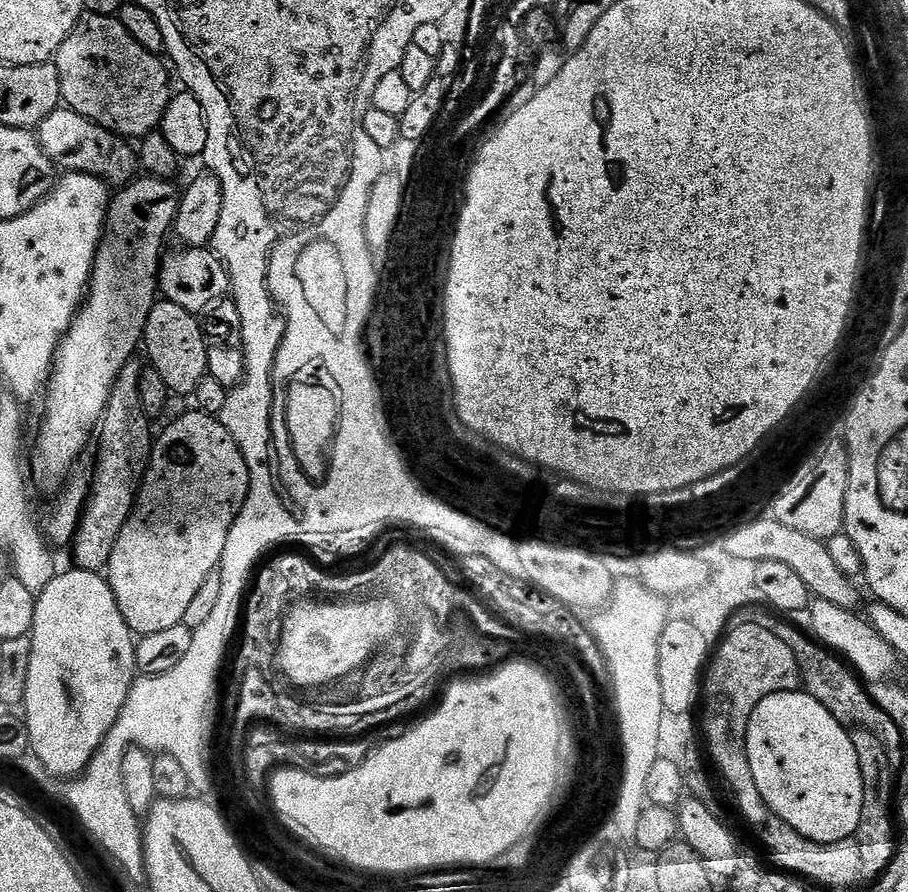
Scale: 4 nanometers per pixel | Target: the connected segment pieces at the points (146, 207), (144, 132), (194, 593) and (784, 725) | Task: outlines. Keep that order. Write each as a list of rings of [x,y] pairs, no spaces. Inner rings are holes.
[[[145,175],[144,180],[141,178],[133,179],[131,184],[123,185],[119,189],[120,192],[111,197],[108,206],[108,222],[104,226],[104,238],[100,242],[100,248],[96,251],[96,264],[92,268],[92,283],[88,285],[88,294],[83,304],[80,306],[76,317],[72,319],[72,324],[68,327],[68,332],[61,342],[59,350],[56,351],[56,361],[52,363],[52,376],[48,379],[48,387],[46,389],[46,399],[44,404],[44,425],[40,428],[40,433],[36,436],[36,468],[44,476],[64,476],[72,468],[72,463],[79,458],[84,452],[84,447],[88,444],[88,439],[93,439],[94,433],[97,431],[98,425],[103,421],[104,411],[108,405],[110,398],[110,390],[114,386],[114,382],[118,378],[118,374],[122,370],[122,366],[126,366],[128,361],[137,355],[138,349],[141,347],[144,338],[144,327],[150,318],[150,310],[158,301],[158,281],[160,278],[160,262],[162,253],[165,251],[164,239],[170,236],[176,222],[176,211],[180,208],[181,193],[176,192],[176,188],[171,179],[157,179],[153,175]]]
[[[85,14],[54,57],[63,103],[117,136],[148,136],[161,127],[174,95],[168,85],[169,69],[160,59],[157,53],[138,46],[116,16]]]
[[[199,410],[191,411],[186,413],[185,416],[178,417],[161,436],[159,433],[150,461],[150,480],[152,476],[152,484],[145,483],[143,485],[135,509],[132,515],[128,517],[122,534],[118,534],[118,542],[108,559],[106,569],[108,585],[110,590],[114,590],[114,598],[118,602],[118,610],[122,614],[122,618],[126,618],[130,630],[137,637],[145,636],[146,634],[156,634],[158,630],[170,630],[170,626],[178,626],[189,619],[187,616],[188,611],[192,608],[192,603],[199,598],[200,591],[204,588],[204,583],[211,576],[213,579],[214,573],[219,569],[222,550],[226,550],[226,538],[230,538],[230,526],[234,526],[234,522],[244,505],[244,500],[248,497],[248,467],[234,442],[234,438],[217,417],[210,416],[207,412]]]
[[[781,690],[772,692],[766,698],[762,698],[754,706],[750,714],[750,722],[746,730],[746,750],[748,751],[748,761],[752,771],[752,781],[756,783],[756,791],[759,799],[768,803],[773,812],[781,820],[785,820],[806,839],[810,839],[820,844],[832,844],[838,840],[847,840],[855,837],[856,827],[859,826],[859,819],[862,818],[864,786],[862,782],[862,770],[858,766],[858,750],[854,750],[851,731],[840,719],[827,709],[818,698],[814,698],[805,690]]]

